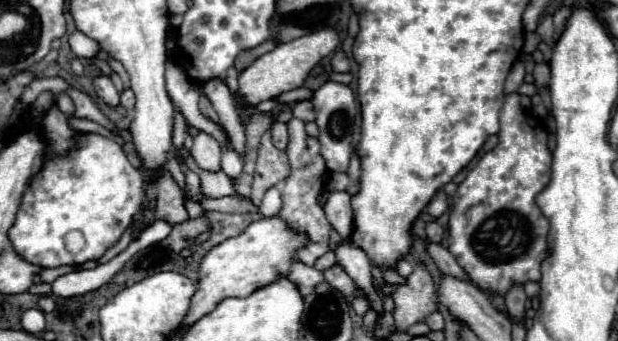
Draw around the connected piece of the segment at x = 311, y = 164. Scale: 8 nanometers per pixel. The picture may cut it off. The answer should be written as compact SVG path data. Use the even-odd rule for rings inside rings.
M290 118L288 122L288 132L290 132L290 142L288 142L288 158L290 158L290 176L286 178L286 186L282 190L282 210L280 218L288 222L288 226L296 232L306 232L310 236L310 244L298 252L298 260L304 262L306 266L314 266L314 262L328 252L328 240L330 240L330 222L326 220L326 214L322 206L318 204L318 194L324 188L324 182L320 182L320 174L324 174L324 158L320 158L320 142L316 138L310 138L304 130L304 122L298 118Z

